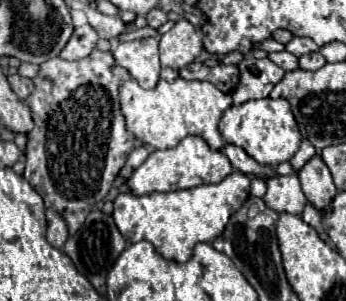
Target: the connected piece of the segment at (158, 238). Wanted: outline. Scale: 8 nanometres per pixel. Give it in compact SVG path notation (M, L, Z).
M235 170L219 184L203 184L175 192L151 192L141 198L125 192L115 198L113 220L127 244L147 240L163 258L183 264L191 258L195 244L213 242L219 234L223 234L231 214L249 198L249 186L251 178Z

